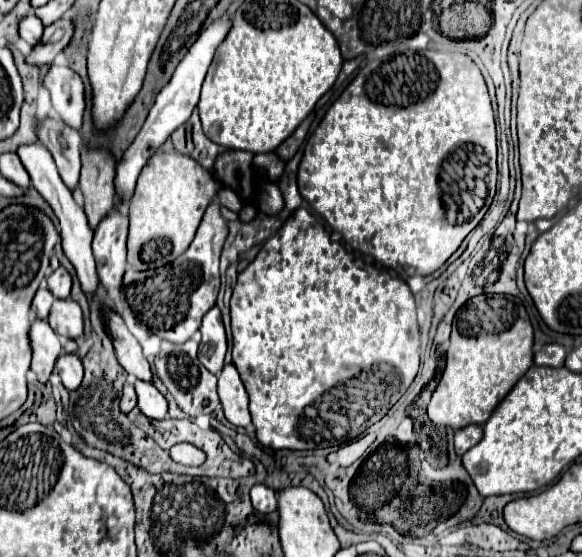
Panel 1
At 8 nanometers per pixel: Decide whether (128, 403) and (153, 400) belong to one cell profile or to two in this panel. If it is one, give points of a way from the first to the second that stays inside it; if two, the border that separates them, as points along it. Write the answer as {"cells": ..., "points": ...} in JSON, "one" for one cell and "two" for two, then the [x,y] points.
{"cells":"two","points":[[133,380],[138,398],[137,407]]}

